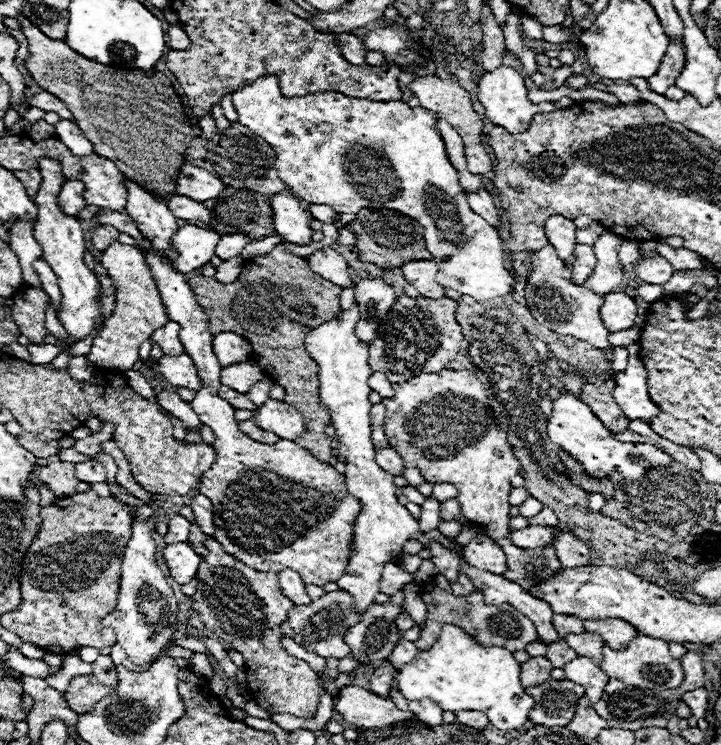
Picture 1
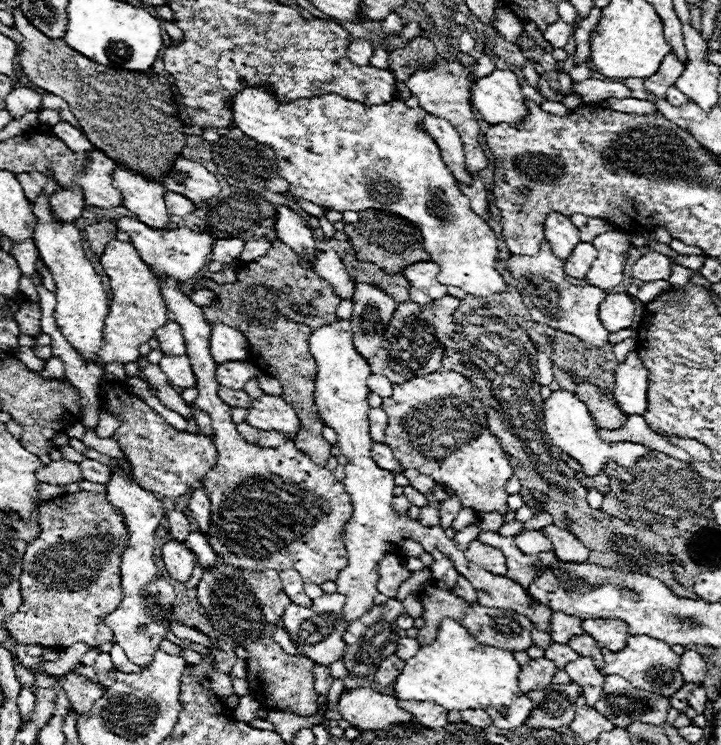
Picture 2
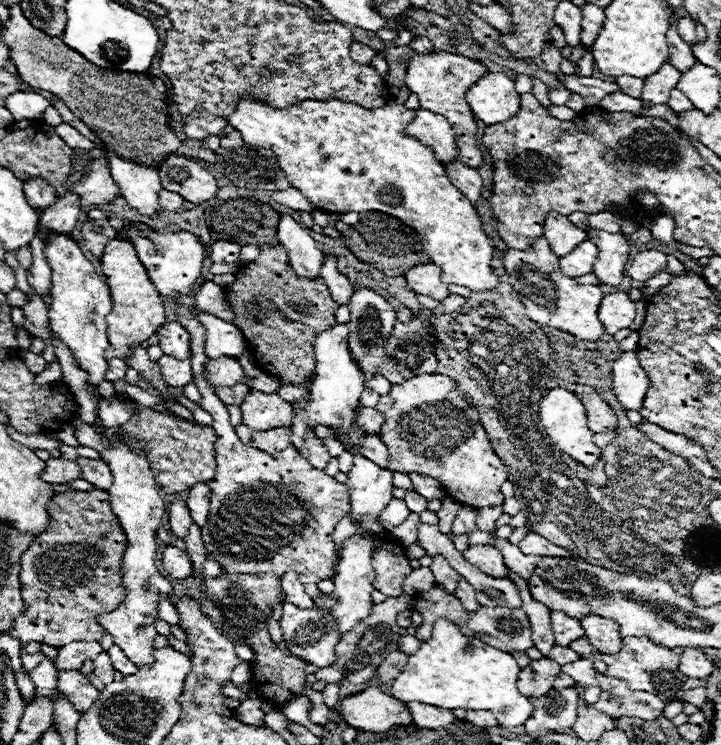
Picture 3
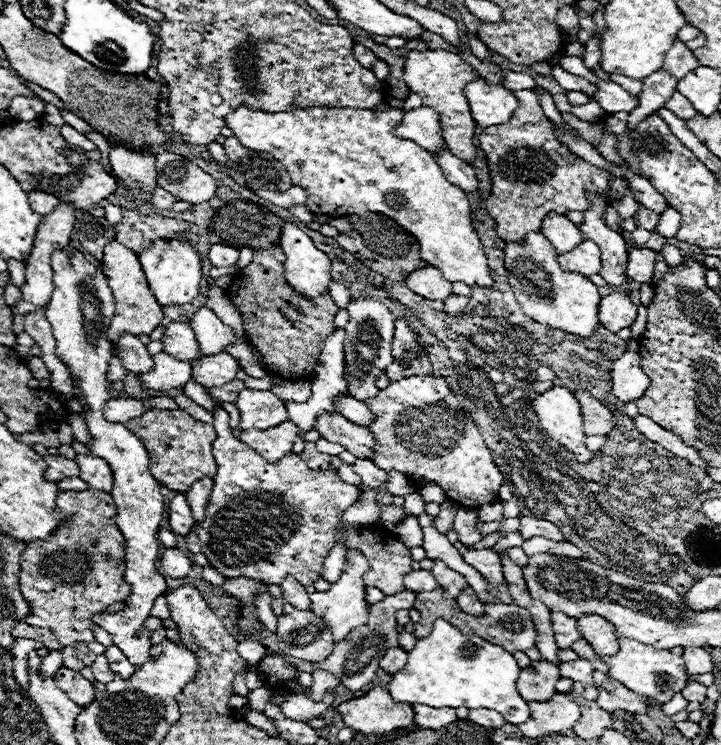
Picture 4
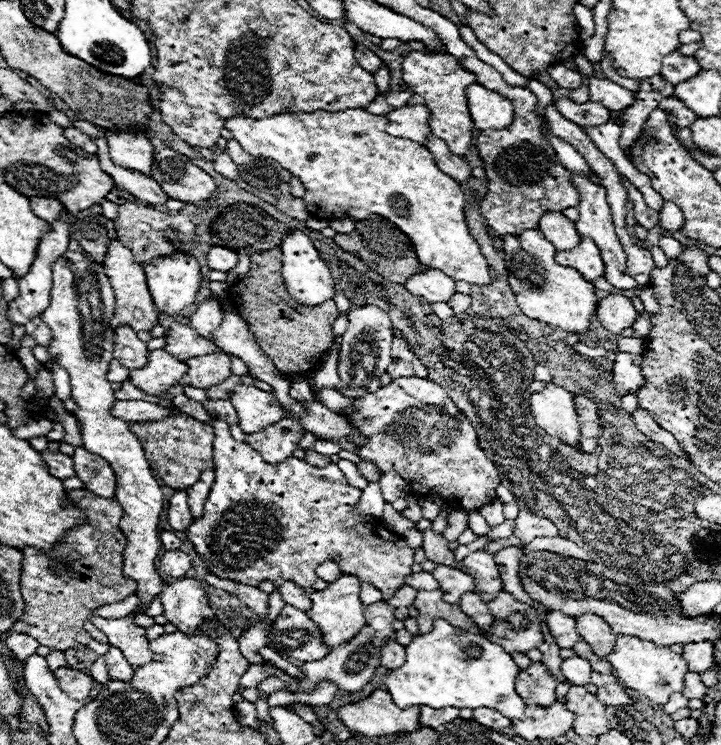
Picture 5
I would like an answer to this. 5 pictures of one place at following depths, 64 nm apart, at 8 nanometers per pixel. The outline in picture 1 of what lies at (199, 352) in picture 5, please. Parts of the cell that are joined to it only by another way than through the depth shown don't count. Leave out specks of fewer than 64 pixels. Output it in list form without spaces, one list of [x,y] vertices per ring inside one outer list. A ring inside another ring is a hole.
[[[168,322],[166,326],[154,330],[150,340],[156,342],[168,356],[180,356],[184,352],[184,344],[180,340],[180,326],[176,322]]]

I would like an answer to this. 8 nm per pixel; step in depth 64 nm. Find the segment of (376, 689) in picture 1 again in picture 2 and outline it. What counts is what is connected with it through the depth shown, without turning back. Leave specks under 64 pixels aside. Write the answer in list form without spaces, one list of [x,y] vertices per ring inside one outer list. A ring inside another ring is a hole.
[[[396,654],[388,656],[386,660],[380,662],[380,666],[378,666],[376,674],[374,674],[376,684],[380,684],[380,686],[390,686],[390,684],[396,680],[396,676],[402,672],[402,668],[404,668],[404,660],[402,660],[402,658],[398,658]]]

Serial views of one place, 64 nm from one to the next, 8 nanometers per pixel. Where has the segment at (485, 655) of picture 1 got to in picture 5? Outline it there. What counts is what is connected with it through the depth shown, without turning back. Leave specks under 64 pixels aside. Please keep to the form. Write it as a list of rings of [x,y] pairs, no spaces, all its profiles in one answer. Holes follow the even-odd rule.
[[[438,618],[432,632],[416,634],[406,646],[406,662],[384,676],[386,690],[398,708],[430,706],[430,708],[494,708],[502,716],[514,720],[524,718],[526,704],[514,690],[518,666],[502,646],[490,642],[482,634],[470,634],[454,628]]]

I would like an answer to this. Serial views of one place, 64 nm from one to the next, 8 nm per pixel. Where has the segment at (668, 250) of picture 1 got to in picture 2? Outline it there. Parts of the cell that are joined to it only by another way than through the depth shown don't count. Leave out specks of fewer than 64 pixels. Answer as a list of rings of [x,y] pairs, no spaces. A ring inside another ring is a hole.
[[[678,254],[678,256],[672,256],[670,260],[684,266],[684,268],[690,268],[690,270],[700,270],[702,264],[704,264],[702,256],[682,256],[682,254]]]

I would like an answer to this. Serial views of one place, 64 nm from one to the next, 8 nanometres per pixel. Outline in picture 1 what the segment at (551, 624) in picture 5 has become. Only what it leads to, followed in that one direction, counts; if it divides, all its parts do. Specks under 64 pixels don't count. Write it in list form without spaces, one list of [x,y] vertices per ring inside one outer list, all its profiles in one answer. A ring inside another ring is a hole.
[[[554,614],[552,620],[554,620],[554,628],[556,628],[560,640],[564,640],[568,634],[582,634],[584,632],[584,620],[578,616]]]

